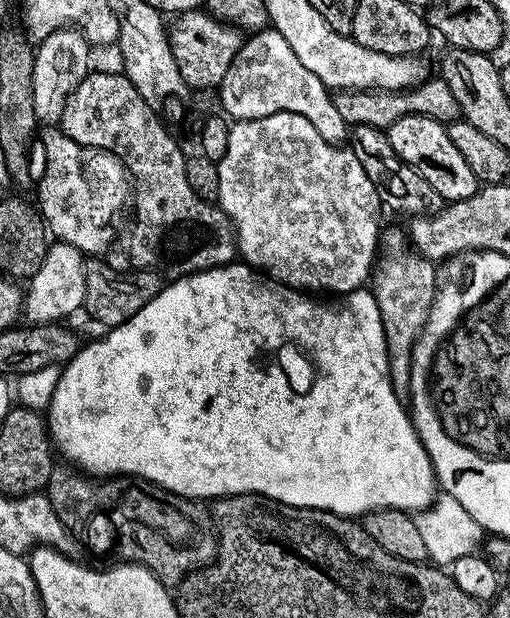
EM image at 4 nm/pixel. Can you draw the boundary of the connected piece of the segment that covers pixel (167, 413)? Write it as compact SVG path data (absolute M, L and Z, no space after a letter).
M232 263L222 265L216 269L206 269L200 273L191 273L188 277L174 278L170 283L164 284L160 291L133 319L125 323L108 328L104 337L99 337L96 341L91 341L80 348L79 354L74 359L62 366L59 373L59 382L53 391L51 403L45 410L45 420L49 426L49 432L53 438L57 449L64 453L66 460L72 466L78 467L84 474L94 475L99 479L106 479L112 475L126 475L128 477L142 477L145 481L152 481L154 485L160 485L163 489L168 489L170 493L176 493L182 497L193 497L196 499L218 499L221 497L236 497L242 493L260 493L263 497L268 497L274 501L280 501L293 507L305 507L306 509L320 509L335 513L338 517L349 517L352 519L362 518L364 515L374 513L376 509L401 509L404 511L420 511L427 509L436 500L437 482L435 480L435 468L431 466L429 455L421 443L421 439L415 430L415 424L411 422L411 415L408 406L397 399L393 391L393 383L389 375L389 355L387 354L387 344L385 343L385 331L383 330L383 320L379 310L379 301L375 298L374 292L370 288L364 287L355 289L352 293L342 294L338 299L319 299L323 301L315 302L314 296L298 289L291 289L288 285L283 285L279 281L268 277L266 273L251 268L246 263Z

